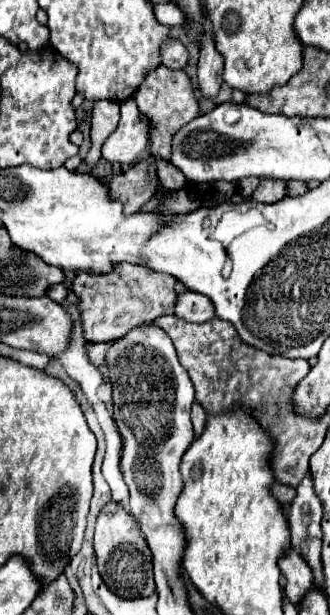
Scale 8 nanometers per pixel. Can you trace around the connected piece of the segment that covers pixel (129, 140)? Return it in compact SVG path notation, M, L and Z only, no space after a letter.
M133 99L121 103L121 119L117 129L103 143L103 159L109 163L133 163L133 159L149 143L149 123L139 113Z

